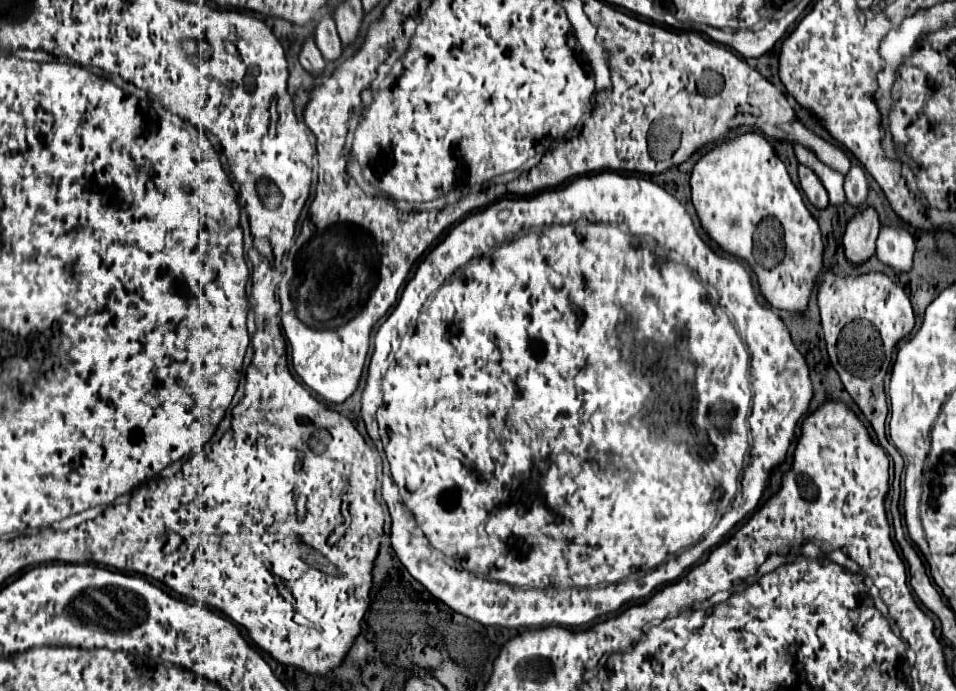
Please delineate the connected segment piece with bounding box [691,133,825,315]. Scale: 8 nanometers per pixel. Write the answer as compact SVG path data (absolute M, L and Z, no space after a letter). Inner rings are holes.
M735 135L733 139L717 143L711 153L701 157L691 175L691 201L709 239L725 253L751 265L759 291L773 309L795 315L807 311L811 291L823 269L823 237L799 189L793 185L783 161L775 155L765 135ZM767 217L777 219L785 233L785 257L773 269L765 269L753 259L753 233Z

